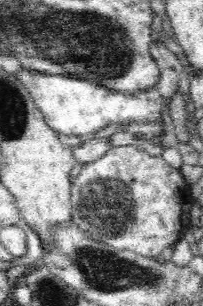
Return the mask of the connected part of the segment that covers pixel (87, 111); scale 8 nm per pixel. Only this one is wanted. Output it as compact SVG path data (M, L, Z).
M152 42L149 50L156 66L160 68L160 79L153 88L141 92L120 93L87 80L47 75L25 68L16 73L16 78L26 86L31 97L34 98L36 107L43 113L46 124L51 129L66 136L80 135L80 138L84 139L86 133L99 132L112 123L120 123L120 121L154 123L156 119L162 117L162 101L164 97L172 97L176 93L180 75L183 75L183 67L176 55L169 51L164 43Z

